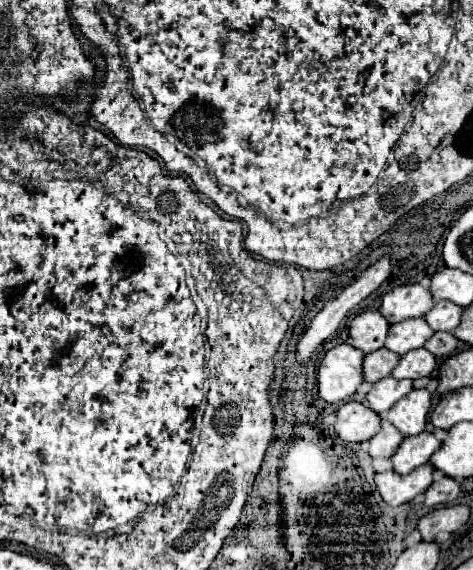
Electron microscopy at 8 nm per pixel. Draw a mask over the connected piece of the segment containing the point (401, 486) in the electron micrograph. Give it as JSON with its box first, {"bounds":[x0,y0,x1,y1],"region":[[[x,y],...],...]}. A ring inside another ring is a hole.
{"bounds":[376,464,434,506],"region":[[[422,464],[410,474],[398,474],[394,470],[386,470],[376,474],[376,486],[382,494],[382,498],[390,506],[400,506],[406,502],[412,502],[418,494],[424,494],[432,484],[434,466]]]}

